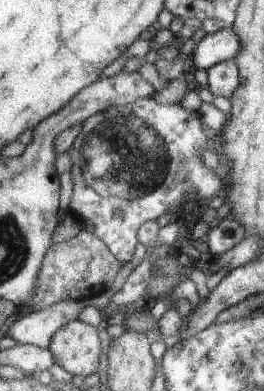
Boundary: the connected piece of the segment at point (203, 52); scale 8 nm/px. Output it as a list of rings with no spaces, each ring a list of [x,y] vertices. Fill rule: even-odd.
[[[231,26],[201,39],[191,53],[197,69],[210,69],[215,63],[235,58],[241,48],[238,33]]]

